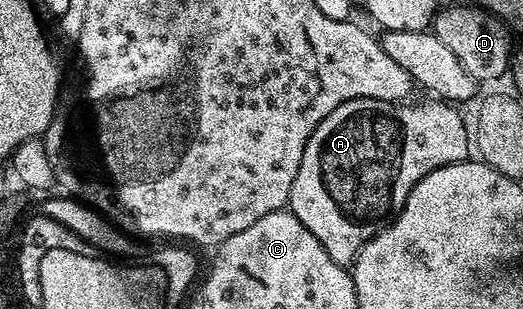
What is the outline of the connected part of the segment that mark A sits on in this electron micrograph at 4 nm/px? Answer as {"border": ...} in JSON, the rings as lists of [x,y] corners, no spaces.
{"border":[[[374,98],[347,100],[324,118],[315,128],[307,148],[303,148],[303,160],[299,172],[295,172],[295,184],[291,184],[288,209],[327,248],[327,256],[335,264],[348,267],[380,230],[407,204],[407,196],[435,168],[464,162],[471,154],[471,130],[465,127],[456,105],[444,100],[428,100],[418,106],[399,102],[384,102]]]}

